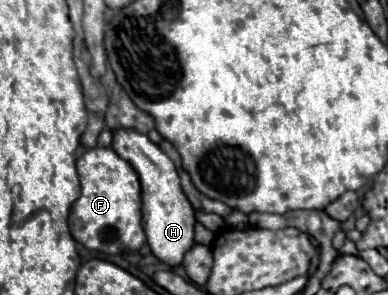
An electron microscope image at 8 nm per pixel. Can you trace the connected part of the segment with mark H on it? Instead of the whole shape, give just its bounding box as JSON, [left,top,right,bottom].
[112,129,194,265]

